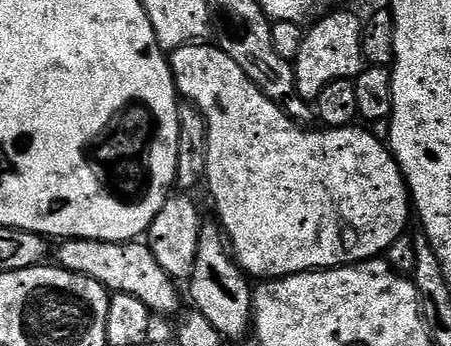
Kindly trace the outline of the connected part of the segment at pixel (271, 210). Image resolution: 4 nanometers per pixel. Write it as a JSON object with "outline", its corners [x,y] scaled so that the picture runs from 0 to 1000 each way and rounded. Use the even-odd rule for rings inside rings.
{"outline":[[[419,124],[412,136],[395,136],[390,147],[381,150],[373,162],[375,197],[384,205],[384,231],[392,249],[392,272],[404,289],[417,292],[428,301],[430,309],[441,315],[441,327],[455,341],[459,355],[459,488],[455,491],[452,526],[463,529],[463,564],[472,572],[472,598],[481,607],[481,624],[477,624],[479,642],[486,647],[492,668],[503,682],[506,711],[512,717],[512,734],[525,757],[525,769],[543,786],[545,798],[559,801],[570,812],[594,812],[601,806],[630,806],[636,795],[667,795],[676,783],[707,783],[714,777],[727,777],[732,772],[772,772],[778,760],[807,760],[812,749],[831,749],[851,740],[854,723],[878,694],[891,688],[900,676],[898,653],[907,645],[907,621],[911,633],[911,578],[907,569],[907,535],[898,526],[898,503],[891,500],[889,483],[880,471],[880,462],[871,454],[871,439],[863,434],[860,422],[851,410],[845,413],[825,390],[818,379],[798,379],[798,364],[785,361],[780,367],[732,367],[727,373],[710,373],[712,379],[683,379],[683,364],[665,355],[650,353],[641,341],[641,332],[632,321],[630,306],[610,292],[601,292],[583,272],[572,251],[561,243],[557,223],[548,223],[548,211],[539,211],[539,199],[530,199],[530,188],[521,188],[521,176],[512,176],[512,165],[503,165],[503,153],[494,153],[488,136],[479,130],[466,130],[466,136],[446,136],[455,130],[439,130],[437,124]]]}

